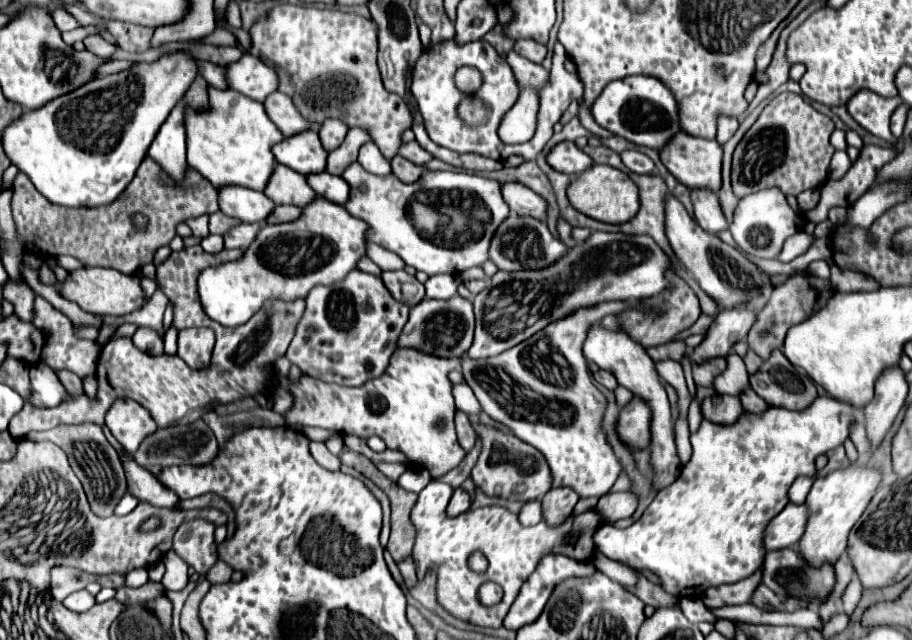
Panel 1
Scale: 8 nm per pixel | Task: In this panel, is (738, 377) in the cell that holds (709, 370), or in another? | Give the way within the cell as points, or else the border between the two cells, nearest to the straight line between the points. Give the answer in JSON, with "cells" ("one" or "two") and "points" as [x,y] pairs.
{"cells":"two","points":[[715,389],[716,378],[720,377],[726,371],[726,357]]}

